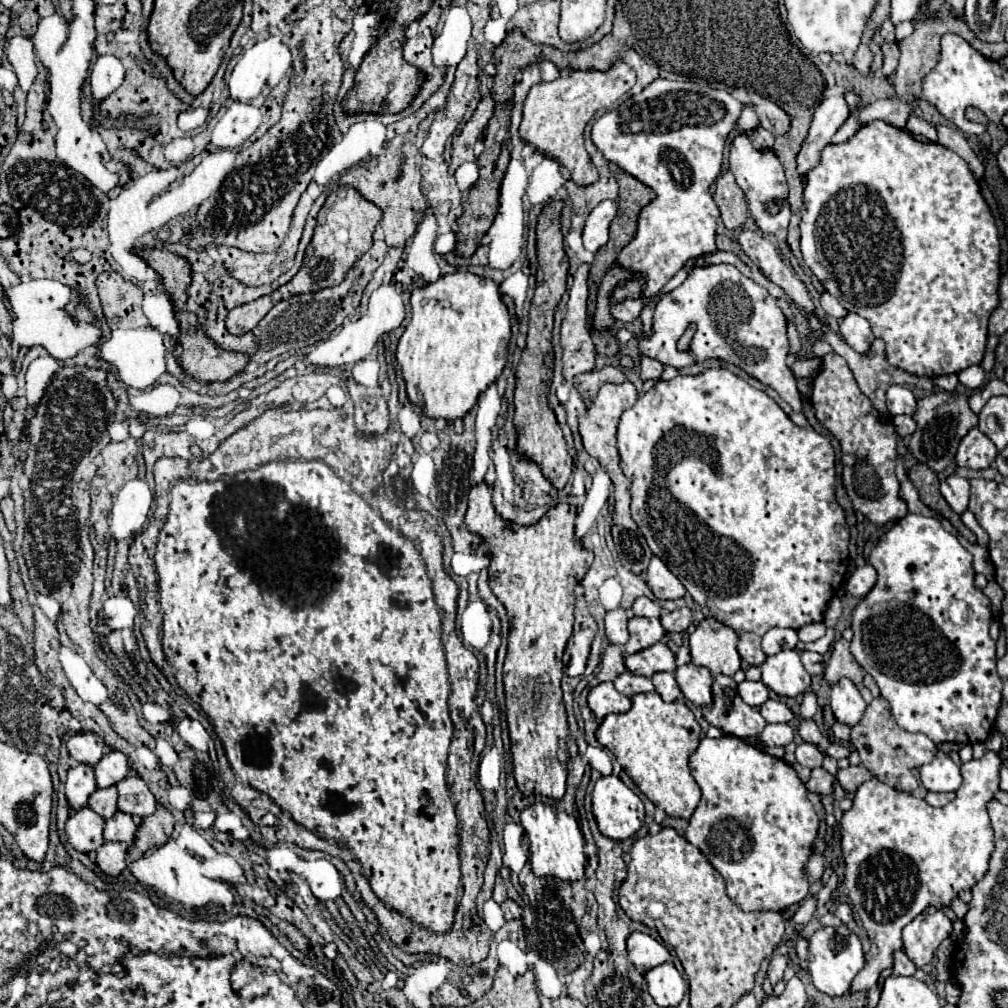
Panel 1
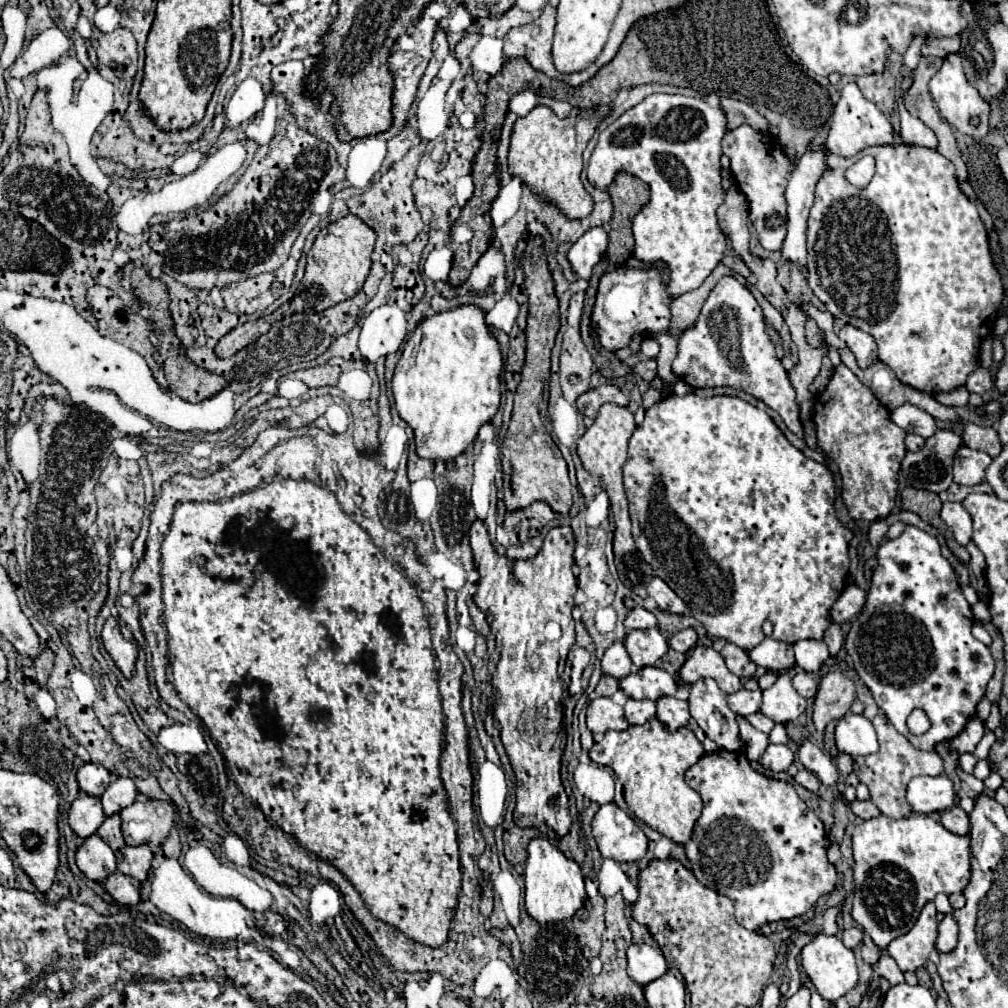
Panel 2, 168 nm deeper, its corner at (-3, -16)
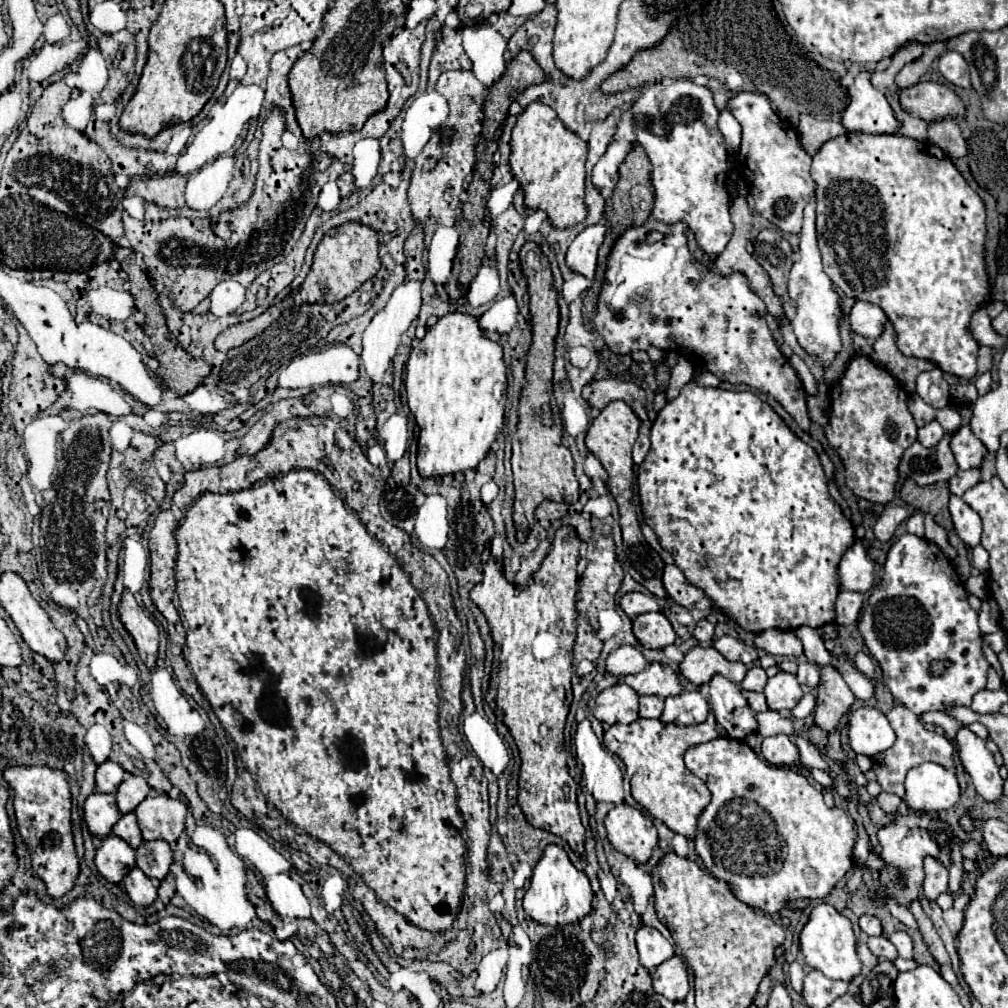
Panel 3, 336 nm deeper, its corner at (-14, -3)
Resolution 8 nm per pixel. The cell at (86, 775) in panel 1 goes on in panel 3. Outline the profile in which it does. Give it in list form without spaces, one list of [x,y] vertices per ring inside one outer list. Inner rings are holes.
[[[94,791],[84,801],[84,821],[92,835],[106,837],[112,833],[114,823],[120,819],[120,811],[116,807],[116,799],[112,793]]]

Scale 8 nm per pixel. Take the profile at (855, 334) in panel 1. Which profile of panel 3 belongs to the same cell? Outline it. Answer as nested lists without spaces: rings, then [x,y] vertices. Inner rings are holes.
[[[856,301],[848,319],[850,319],[852,331],[866,339],[878,339],[884,333],[884,327],[888,321],[888,317],[880,307],[866,301]]]

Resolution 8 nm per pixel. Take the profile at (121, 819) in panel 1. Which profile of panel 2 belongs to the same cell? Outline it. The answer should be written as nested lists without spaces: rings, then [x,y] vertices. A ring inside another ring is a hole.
[[[125,846],[115,856],[117,856],[117,870],[121,874],[131,876],[137,882],[145,882],[153,860],[153,852],[149,850],[149,846],[137,846],[137,848]]]

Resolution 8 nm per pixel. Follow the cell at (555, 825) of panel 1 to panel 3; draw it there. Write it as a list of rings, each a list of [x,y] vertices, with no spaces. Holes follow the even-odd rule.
[[[550,843],[534,867],[530,889],[524,895],[524,911],[538,923],[566,925],[572,921],[580,921],[584,915],[588,915],[592,911],[592,901],[594,891],[590,887],[588,875],[572,865],[564,847]]]

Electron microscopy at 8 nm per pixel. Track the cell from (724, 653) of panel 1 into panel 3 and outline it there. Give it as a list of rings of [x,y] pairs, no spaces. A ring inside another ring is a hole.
[[[692,647],[684,661],[680,663],[680,671],[686,679],[690,679],[696,685],[708,683],[714,673],[722,673],[726,679],[734,683],[742,683],[748,667],[744,663],[734,663],[724,659],[714,647]]]

